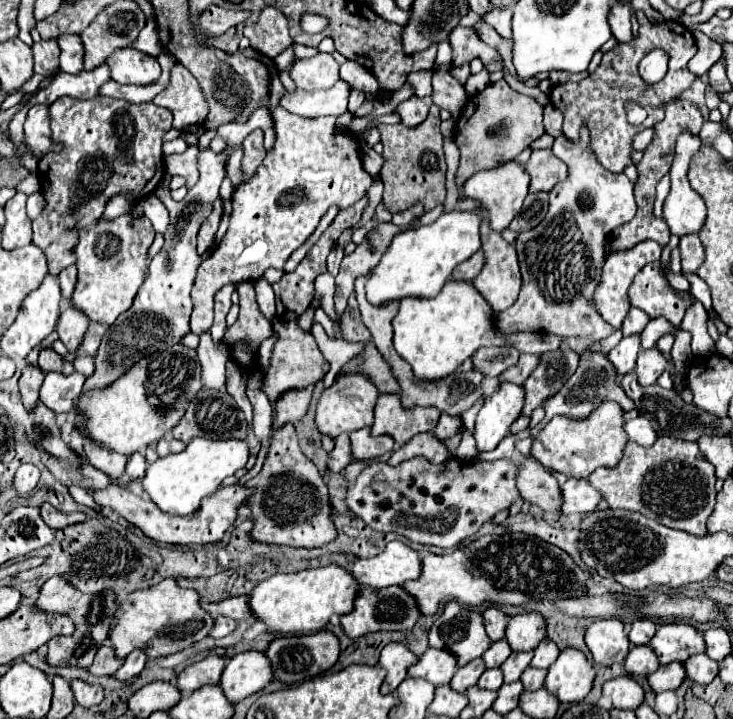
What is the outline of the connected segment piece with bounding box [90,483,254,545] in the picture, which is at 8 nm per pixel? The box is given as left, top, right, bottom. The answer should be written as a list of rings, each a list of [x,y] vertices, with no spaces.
[[[110,483],[106,489],[92,491],[90,495],[98,505],[116,509],[128,523],[132,523],[136,529],[140,529],[148,539],[164,545],[206,545],[206,543],[216,543],[222,541],[224,533],[234,525],[238,517],[238,509],[250,499],[254,489],[242,487],[242,485],[230,485],[230,487],[218,487],[210,499],[202,499],[202,507],[198,507],[196,513],[190,513],[188,517],[178,517],[178,515],[166,515],[160,511],[150,499],[142,495],[134,495],[128,489],[120,489],[116,483]]]

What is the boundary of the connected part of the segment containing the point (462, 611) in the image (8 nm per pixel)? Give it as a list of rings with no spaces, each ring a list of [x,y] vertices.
[[[458,601],[444,603],[440,617],[428,631],[428,641],[430,647],[454,653],[460,665],[482,657],[484,651],[492,645],[490,637],[484,631],[482,615],[466,609]]]

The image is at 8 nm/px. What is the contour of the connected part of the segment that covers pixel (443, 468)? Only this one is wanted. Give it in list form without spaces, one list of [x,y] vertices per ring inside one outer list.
[[[410,459],[400,463],[398,467],[390,467],[388,463],[372,463],[368,465],[354,485],[348,487],[346,507],[360,517],[368,527],[376,531],[394,531],[406,537],[412,543],[436,545],[442,549],[458,545],[462,539],[472,537],[488,519],[492,519],[498,511],[508,509],[520,493],[516,489],[516,465],[508,459],[502,461],[474,461],[474,459],[456,459],[456,469],[450,461],[442,465],[434,465],[426,459]]]

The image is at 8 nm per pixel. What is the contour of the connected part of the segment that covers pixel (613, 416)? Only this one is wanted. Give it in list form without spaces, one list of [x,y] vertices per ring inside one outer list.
[[[602,403],[588,419],[570,421],[554,417],[536,437],[530,455],[548,471],[564,473],[566,477],[586,479],[598,467],[614,467],[622,459],[622,447],[628,443],[624,433],[624,411],[616,403]]]

